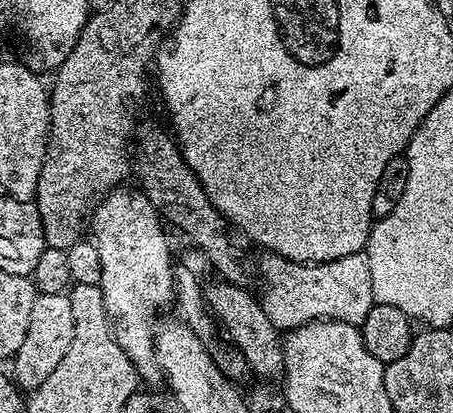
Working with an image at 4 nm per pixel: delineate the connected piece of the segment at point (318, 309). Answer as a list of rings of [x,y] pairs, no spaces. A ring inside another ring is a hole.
[[[271,252],[261,255],[258,299],[266,312],[266,320],[276,330],[287,332],[321,320],[359,326],[374,305],[367,253],[350,254],[329,262],[295,262]]]

